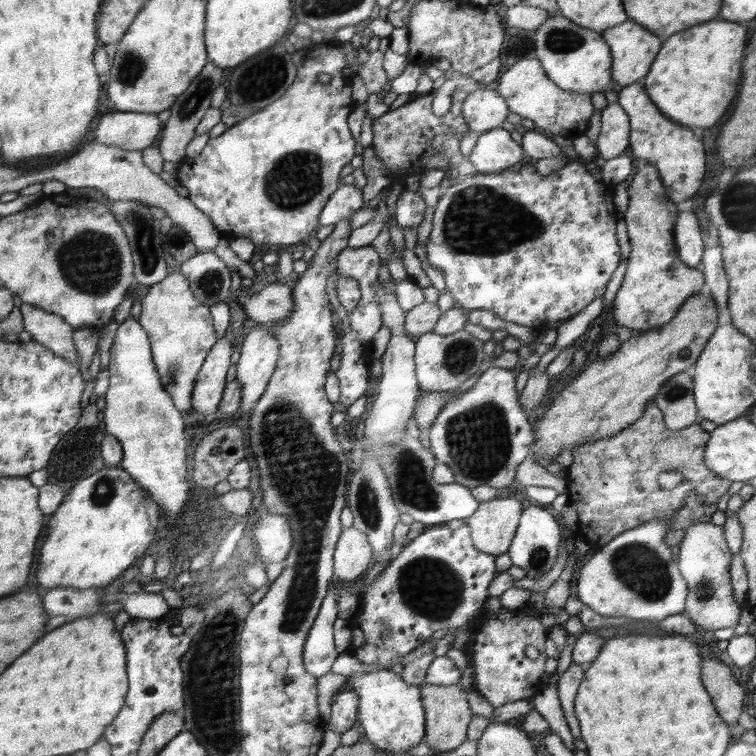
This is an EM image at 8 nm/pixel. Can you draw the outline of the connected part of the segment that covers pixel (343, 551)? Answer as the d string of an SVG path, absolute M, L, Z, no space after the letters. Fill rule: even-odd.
M350 527L343 531L335 552L335 575L340 580L358 578L372 562L372 549L367 534Z

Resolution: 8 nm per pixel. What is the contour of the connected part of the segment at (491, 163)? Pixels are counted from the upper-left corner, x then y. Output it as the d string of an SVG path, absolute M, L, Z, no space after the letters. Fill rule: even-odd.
M496 127L480 134L468 160L478 173L498 173L504 168L512 168L512 164L522 160L522 156L522 145L516 144L506 129Z

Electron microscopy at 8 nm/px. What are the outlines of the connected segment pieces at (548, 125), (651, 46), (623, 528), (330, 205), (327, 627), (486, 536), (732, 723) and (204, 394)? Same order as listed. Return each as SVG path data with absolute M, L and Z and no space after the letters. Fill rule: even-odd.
M522 59L510 66L498 82L497 90L507 101L510 110L522 118L529 118L539 131L575 139L588 130L588 118L594 114L590 93L576 93L552 82L540 59Z
M630 19L602 33L614 56L611 70L617 88L641 82L663 48L658 36Z
M654 400L647 406L638 421L616 436L588 442L571 450L572 464L564 473L567 504L578 512L575 537L586 542L593 551L652 519L670 519L671 530L711 522L711 517L717 512L718 500L733 483L720 478L707 466L705 454L711 433L704 432L698 423L686 429L670 430L664 422L663 410ZM672 470L681 472L683 481L675 488L662 488L658 484L658 475ZM698 496L704 500L698 500Z
M350 184L340 186L332 193L330 200L324 205L320 213L320 226L336 224L351 217L354 212L364 205L363 193L357 187Z
M332 582L332 591L324 597L319 616L308 633L303 657L308 672L317 677L330 672L333 662L339 655L333 639L334 621L338 617L336 586Z
M494 498L480 504L467 526L471 528L474 545L486 554L500 556L511 548L522 506L514 498Z
M704 658L703 684L711 693L716 710L723 717L730 728L736 728L736 720L740 716L744 692L730 674L728 665L720 664L716 660Z
M226 336L220 337L220 346L208 353L204 370L200 370L200 382L195 383L194 410L202 414L212 414L219 410L220 401L227 389L226 372L232 364L232 343Z

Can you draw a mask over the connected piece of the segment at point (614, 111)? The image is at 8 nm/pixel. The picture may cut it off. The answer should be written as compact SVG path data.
M608 103L601 112L601 123L595 146L604 159L610 160L624 153L629 146L628 114L618 103Z

